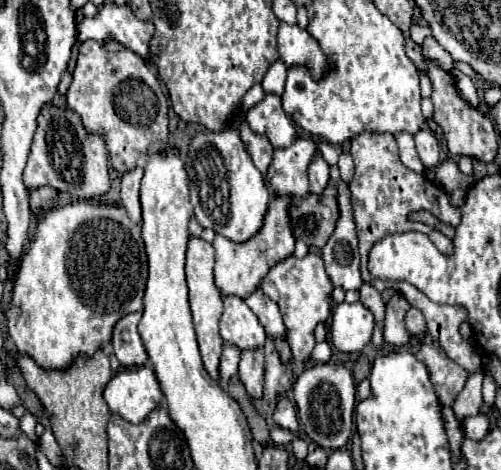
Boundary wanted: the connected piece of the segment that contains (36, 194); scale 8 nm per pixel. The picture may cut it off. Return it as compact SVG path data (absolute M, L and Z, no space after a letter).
M40 186L36 190L28 190L30 198L30 210L36 214L38 210L52 208L58 204L58 190L52 190L52 186Z

